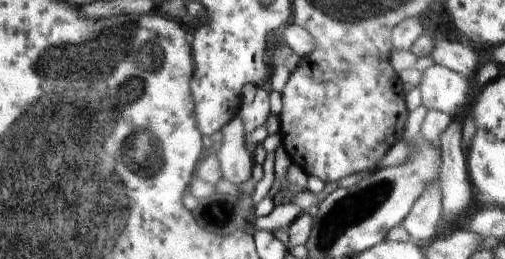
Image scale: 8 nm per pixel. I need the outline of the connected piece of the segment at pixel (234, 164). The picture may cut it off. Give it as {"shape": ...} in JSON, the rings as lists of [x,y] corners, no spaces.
{"shape":[[[226,123],[221,128],[221,131],[223,141],[220,151],[217,152],[218,168],[222,171],[222,178],[224,178],[224,180],[228,180],[228,182],[232,182],[232,184],[236,185],[242,184],[251,178],[252,167],[255,161],[245,148],[240,128],[238,128],[235,124]]]}

